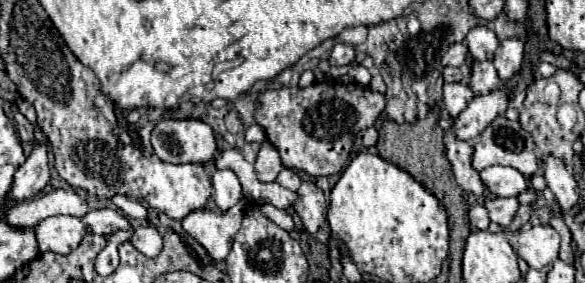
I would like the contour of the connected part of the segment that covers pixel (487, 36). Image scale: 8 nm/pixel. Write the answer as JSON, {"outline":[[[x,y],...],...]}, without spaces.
{"outline":[[[477,25],[473,27],[467,37],[467,47],[469,47],[469,53],[473,55],[473,59],[493,59],[493,53],[495,49],[499,47],[499,41],[497,41],[497,35],[493,29],[485,27],[485,25]]]}

